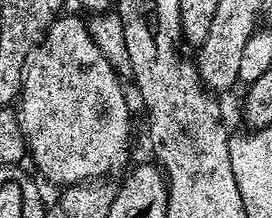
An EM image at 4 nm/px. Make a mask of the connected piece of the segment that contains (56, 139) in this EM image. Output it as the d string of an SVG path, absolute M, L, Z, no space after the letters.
M57 17L56 21L49 26L44 34L44 39L32 49L32 55L28 57L28 62L24 66L24 83L20 88L18 97L18 109L16 110L17 124L19 131L24 135L27 142L27 153L30 158L36 161L36 166L52 182L61 182L61 187L72 186L76 183L87 182L89 180L100 180L108 176L112 169L123 160L128 154L128 102L124 99L124 90L120 87L118 71L102 56L98 44L90 36L87 25L76 18Z

